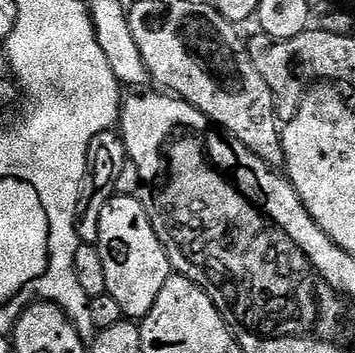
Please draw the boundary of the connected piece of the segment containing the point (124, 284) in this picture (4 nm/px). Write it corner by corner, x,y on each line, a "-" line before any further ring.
134,196
109,198
100,212
100,228
96,243
100,260
104,260
106,293
120,304
123,315
130,320
141,320
152,312
160,288
172,276
166,249
160,244
150,223
145,205

